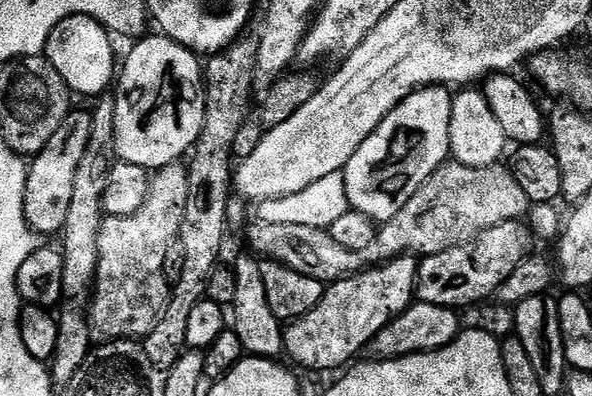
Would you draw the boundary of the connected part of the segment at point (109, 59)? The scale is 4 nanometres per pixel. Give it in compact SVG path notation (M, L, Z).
M70 16L57 22L57 26L53 26L47 39L46 58L53 66L53 70L61 74L68 89L76 97L98 98L104 95L112 87L117 76L115 48L111 45L112 33L104 25L103 29L99 24L102 23L94 16Z

